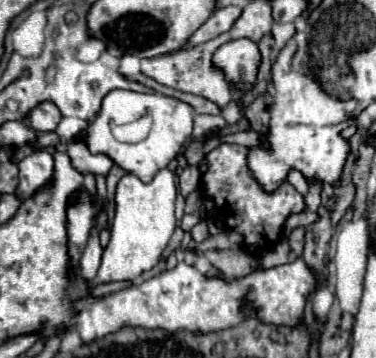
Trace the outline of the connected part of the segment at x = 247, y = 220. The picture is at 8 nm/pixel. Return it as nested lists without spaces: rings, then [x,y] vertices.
[[[222,143],[220,147],[212,149],[206,155],[208,171],[202,173],[200,183],[202,183],[204,197],[214,201],[212,219],[216,223],[220,221],[224,229],[240,233],[244,237],[242,245],[252,247],[252,253],[260,257],[262,253],[266,253],[276,245],[286,219],[294,213],[304,211],[304,197],[290,183],[282,183],[272,193],[264,191],[248,169],[246,163],[248,151],[250,151],[248,147],[234,145],[234,143]]]

